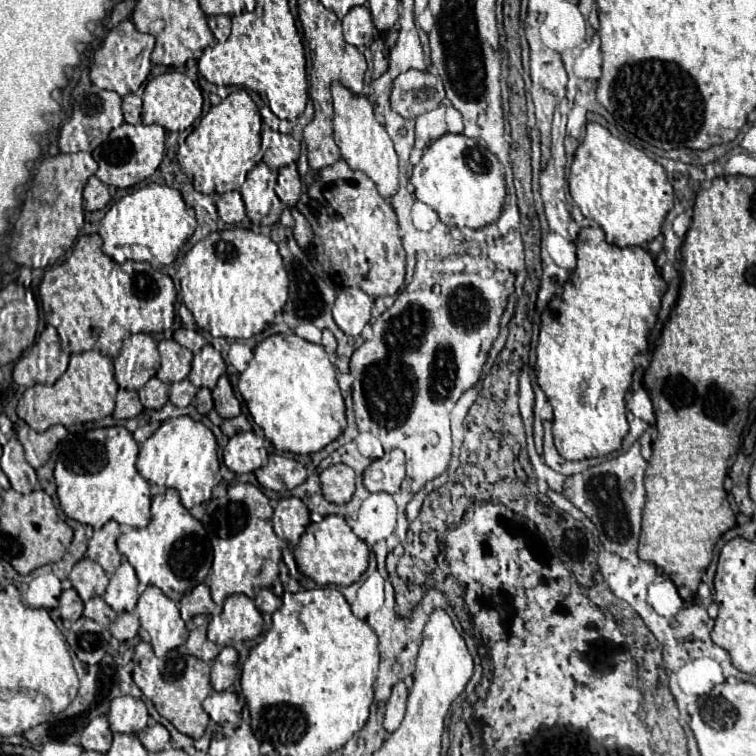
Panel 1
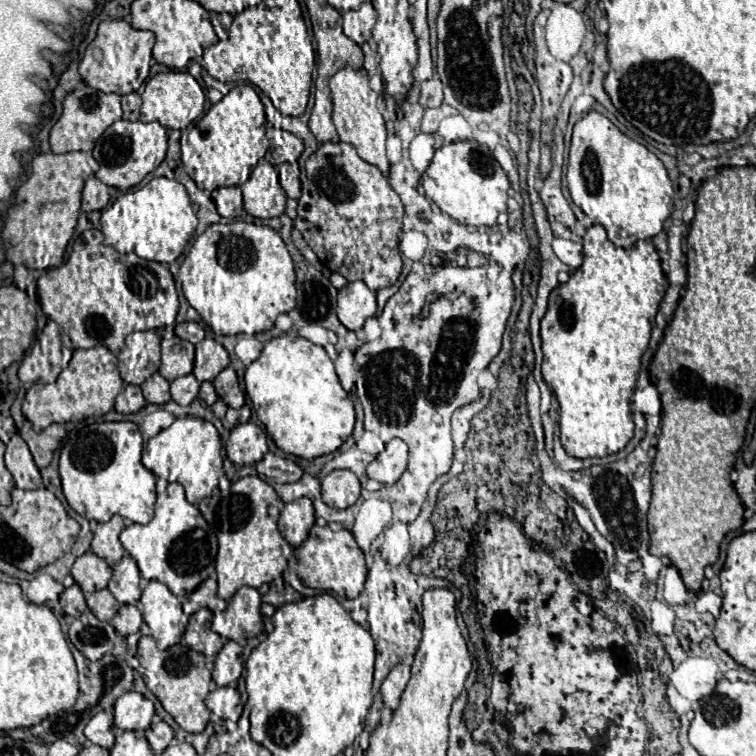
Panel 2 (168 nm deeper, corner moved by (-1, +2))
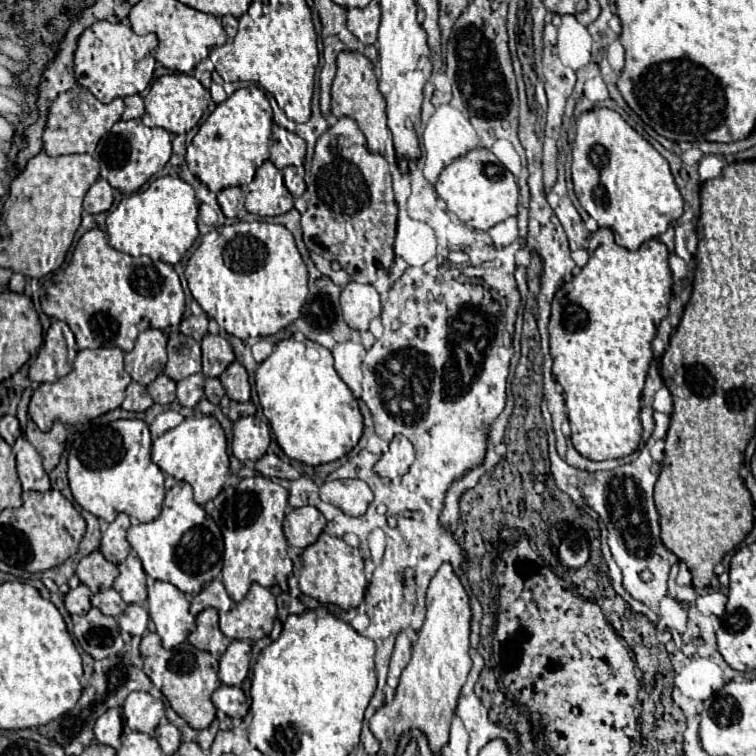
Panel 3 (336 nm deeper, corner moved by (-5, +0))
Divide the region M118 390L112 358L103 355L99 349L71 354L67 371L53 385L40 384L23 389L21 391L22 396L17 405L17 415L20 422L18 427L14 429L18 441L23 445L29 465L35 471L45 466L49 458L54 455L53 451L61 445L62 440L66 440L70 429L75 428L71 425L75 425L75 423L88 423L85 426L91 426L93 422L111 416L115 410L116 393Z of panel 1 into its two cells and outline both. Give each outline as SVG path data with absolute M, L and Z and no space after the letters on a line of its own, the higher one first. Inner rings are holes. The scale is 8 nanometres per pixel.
M91 349L83 353L73 353L70 355L67 371L53 385L34 385L21 391L22 396L18 401L17 415L19 420L24 421L26 425L37 431L37 433L45 432L51 426L58 424L64 425L68 429L75 428L71 426L75 425L75 423L88 423L85 426L91 426L93 422L105 419L105 417L113 414L118 390L112 358L103 355L99 349Z
M22 420L14 429L18 441L23 445L27 462L35 471L45 466L49 458L54 455L53 451L61 445L62 440L66 440L70 431L64 425L58 424L45 432L37 433Z

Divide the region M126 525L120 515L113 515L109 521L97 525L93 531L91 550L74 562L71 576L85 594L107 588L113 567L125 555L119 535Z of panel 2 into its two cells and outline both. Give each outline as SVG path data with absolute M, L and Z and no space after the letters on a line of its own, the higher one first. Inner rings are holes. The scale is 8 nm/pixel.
M113 515L109 521L97 525L93 531L91 551L104 559L110 568L120 563L125 555L125 549L120 544L119 535L127 525L120 515Z
M91 550L76 559L71 570L71 576L85 594L107 588L112 574L113 568Z

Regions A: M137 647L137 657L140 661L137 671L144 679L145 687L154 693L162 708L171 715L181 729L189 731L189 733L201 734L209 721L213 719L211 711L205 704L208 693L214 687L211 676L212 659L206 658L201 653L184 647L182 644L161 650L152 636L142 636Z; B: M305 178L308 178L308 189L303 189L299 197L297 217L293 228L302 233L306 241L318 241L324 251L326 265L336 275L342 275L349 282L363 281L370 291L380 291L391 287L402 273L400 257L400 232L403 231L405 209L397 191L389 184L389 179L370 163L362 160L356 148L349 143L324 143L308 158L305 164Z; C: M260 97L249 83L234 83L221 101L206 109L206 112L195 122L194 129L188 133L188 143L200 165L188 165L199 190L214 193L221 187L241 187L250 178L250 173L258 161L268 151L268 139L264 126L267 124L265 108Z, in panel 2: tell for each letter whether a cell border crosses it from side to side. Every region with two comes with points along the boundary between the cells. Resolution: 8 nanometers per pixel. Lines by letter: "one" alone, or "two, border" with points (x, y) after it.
A: one
B: one
C: one

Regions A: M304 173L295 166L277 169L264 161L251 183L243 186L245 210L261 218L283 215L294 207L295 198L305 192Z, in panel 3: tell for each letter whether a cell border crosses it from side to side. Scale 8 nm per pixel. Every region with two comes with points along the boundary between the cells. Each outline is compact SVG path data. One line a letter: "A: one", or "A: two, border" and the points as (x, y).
A: two, border (282, 170), (281, 173), (285, 187), (294, 198)

